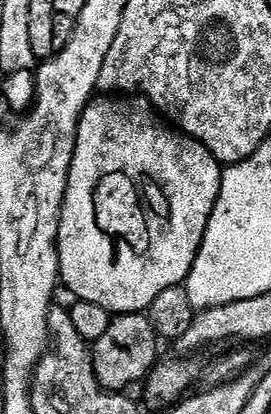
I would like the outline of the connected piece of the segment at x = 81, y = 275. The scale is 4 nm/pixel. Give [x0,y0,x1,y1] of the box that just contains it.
[57,95,222,315]

